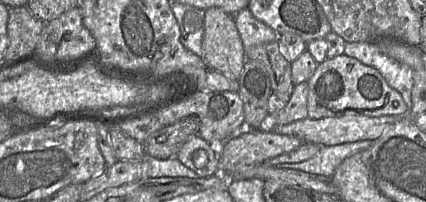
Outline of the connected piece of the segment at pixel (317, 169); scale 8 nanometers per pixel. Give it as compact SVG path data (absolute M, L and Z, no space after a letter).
M373 140L357 141L332 146L322 146L312 158L299 163L284 163L278 165L283 169L294 169L303 172L332 178L337 167L348 157L351 157L373 144Z

